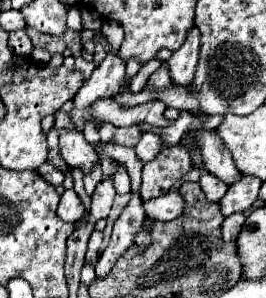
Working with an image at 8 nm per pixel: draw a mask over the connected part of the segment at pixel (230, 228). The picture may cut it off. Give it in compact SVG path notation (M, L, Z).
M243 214L227 216L227 218L223 220L223 226L221 226L223 240L225 240L225 242L229 242L229 240L237 240L237 238L239 238L239 234L241 234L243 222L245 222L245 216L243 216Z

